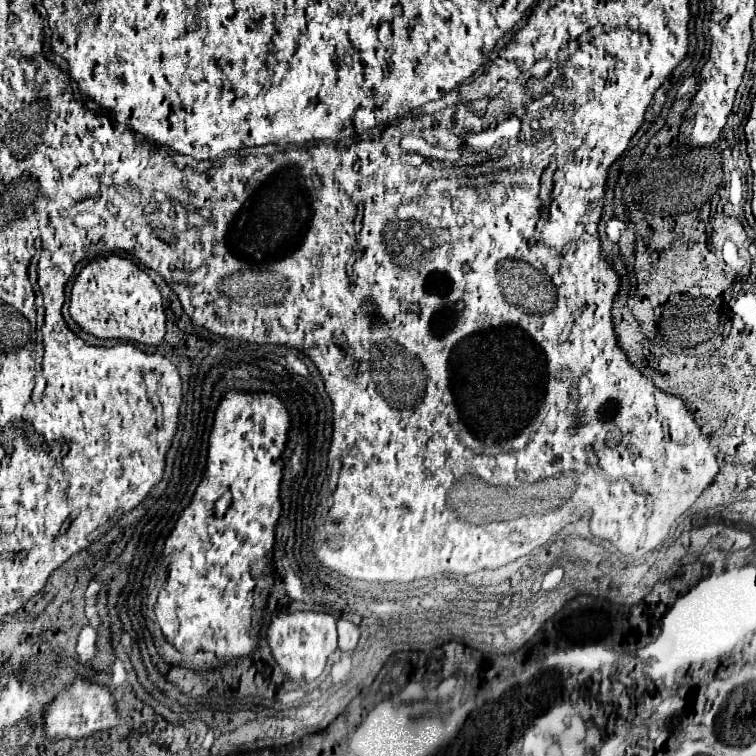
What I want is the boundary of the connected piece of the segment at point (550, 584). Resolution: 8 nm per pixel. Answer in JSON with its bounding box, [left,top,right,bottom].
[542,567,564,591]

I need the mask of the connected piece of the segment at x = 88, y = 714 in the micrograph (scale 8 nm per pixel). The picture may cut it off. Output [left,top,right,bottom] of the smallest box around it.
[44,679,118,739]

